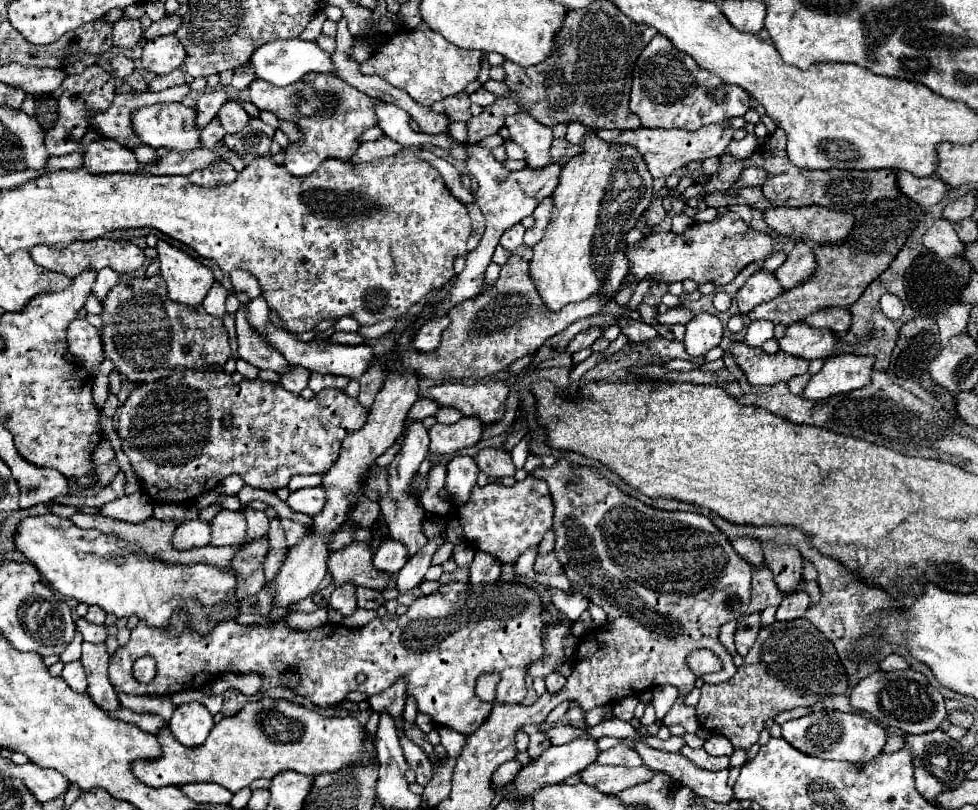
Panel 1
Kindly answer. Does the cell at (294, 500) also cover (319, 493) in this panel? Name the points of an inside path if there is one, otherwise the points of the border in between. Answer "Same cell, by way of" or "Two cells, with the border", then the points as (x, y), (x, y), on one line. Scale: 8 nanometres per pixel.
Same cell, by way of (307, 495)

